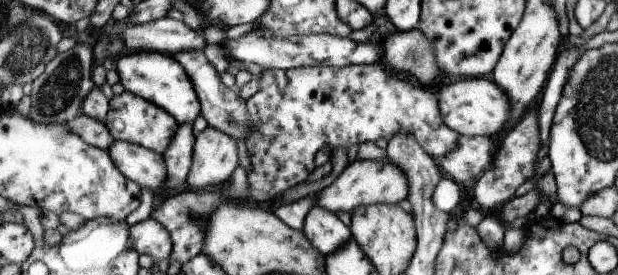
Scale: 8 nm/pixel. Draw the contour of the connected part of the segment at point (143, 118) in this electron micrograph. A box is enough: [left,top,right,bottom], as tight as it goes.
[103,90,179,155]

